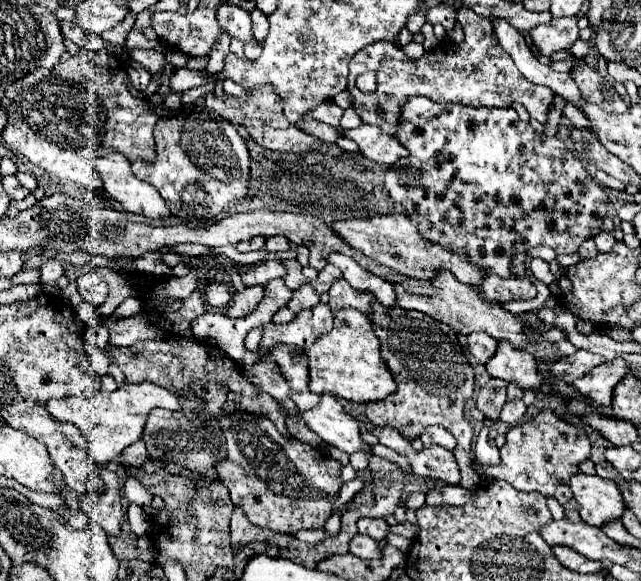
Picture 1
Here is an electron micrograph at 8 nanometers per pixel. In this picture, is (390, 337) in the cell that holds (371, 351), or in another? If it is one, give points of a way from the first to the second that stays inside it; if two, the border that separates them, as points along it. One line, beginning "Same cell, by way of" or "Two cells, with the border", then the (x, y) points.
Two cells, with the border (396, 383), (387, 362), (381, 355), (381, 344), (379, 338), (375, 335), (375, 331), (373, 331), (373, 324), (369, 316)

